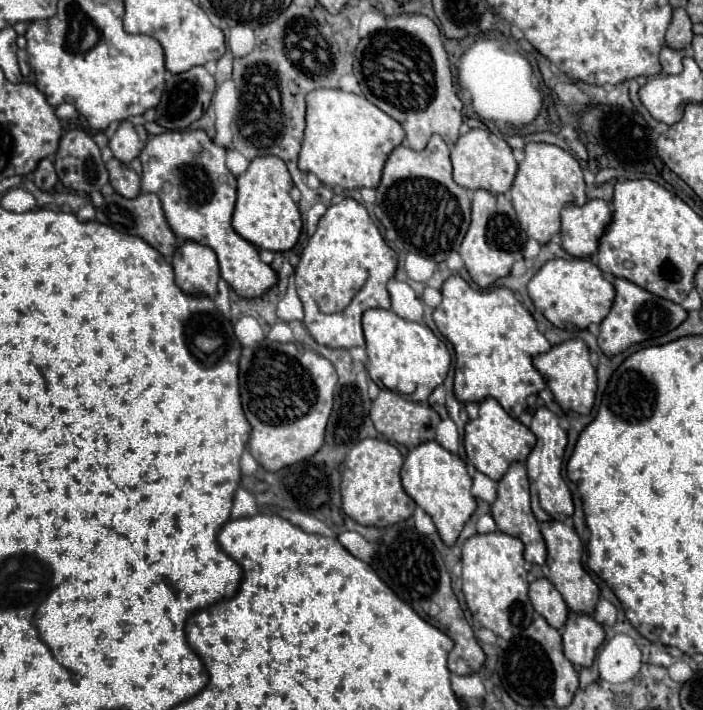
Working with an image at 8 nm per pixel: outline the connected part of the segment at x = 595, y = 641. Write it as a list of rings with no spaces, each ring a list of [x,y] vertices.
[[[569,613],[561,637],[563,637],[563,653],[567,653],[567,659],[581,667],[589,667],[593,663],[597,647],[605,639],[605,631],[591,615]]]

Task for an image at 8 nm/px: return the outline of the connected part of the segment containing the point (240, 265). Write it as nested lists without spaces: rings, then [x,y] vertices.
[[[203,131],[161,133],[149,139],[139,155],[143,163],[141,189],[161,199],[173,233],[179,239],[211,247],[217,253],[221,277],[237,295],[251,299],[251,295],[263,295],[263,291],[275,283],[275,275],[271,275],[271,267],[259,259],[257,249],[231,227],[237,181],[225,167],[225,153],[227,151],[215,145]]]

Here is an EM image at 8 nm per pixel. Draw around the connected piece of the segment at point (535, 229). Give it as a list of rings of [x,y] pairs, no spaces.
[[[527,143],[525,159],[519,163],[515,181],[511,185],[511,197],[523,231],[543,245],[551,239],[551,235],[559,233],[559,211],[565,205],[583,205],[587,201],[581,165],[571,153],[557,145]]]

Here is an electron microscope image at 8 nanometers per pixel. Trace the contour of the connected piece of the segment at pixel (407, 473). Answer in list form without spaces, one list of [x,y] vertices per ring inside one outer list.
[[[425,441],[409,451],[401,469],[401,481],[407,495],[431,515],[441,539],[447,545],[453,545],[469,521],[473,511],[477,509],[477,501],[471,495],[471,477],[467,473],[467,465],[459,455],[443,449],[437,441]]]

